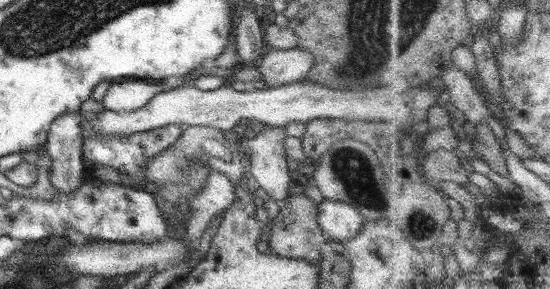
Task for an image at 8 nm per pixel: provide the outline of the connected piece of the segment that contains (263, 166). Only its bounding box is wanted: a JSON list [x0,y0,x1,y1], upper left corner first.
[241,125,290,200]

